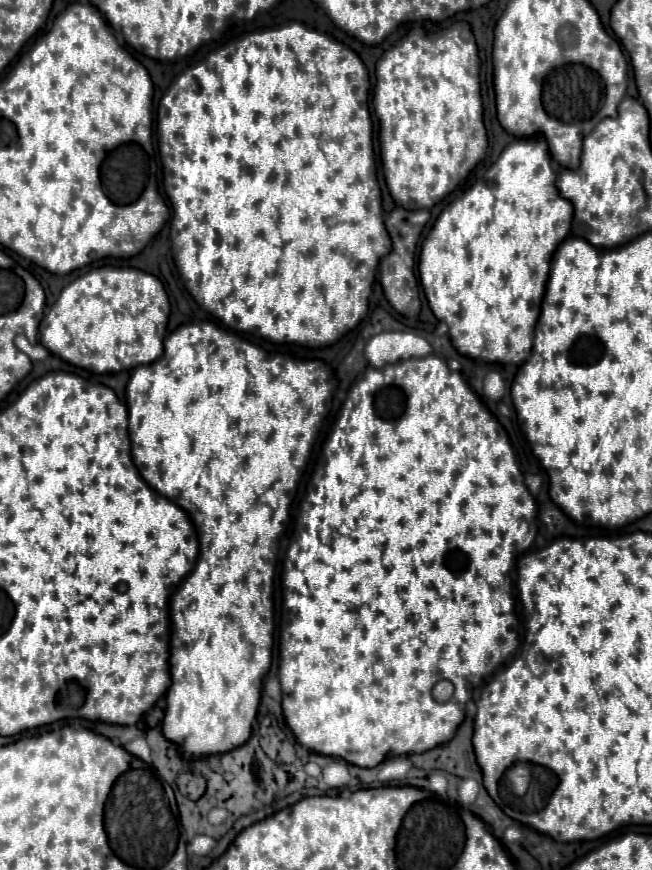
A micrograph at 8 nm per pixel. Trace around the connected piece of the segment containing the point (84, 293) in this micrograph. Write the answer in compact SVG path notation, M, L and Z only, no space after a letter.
M96 267L66 285L40 323L40 343L68 363L94 373L118 373L162 355L170 303L158 277L134 267Z

